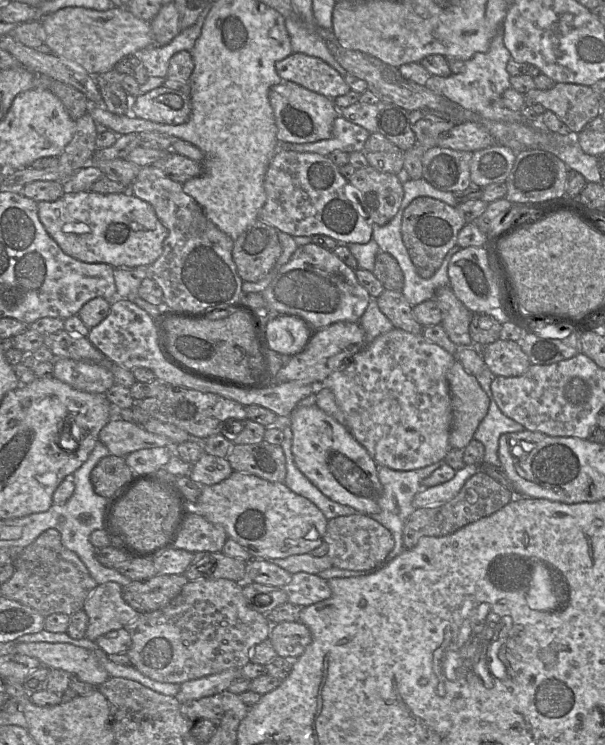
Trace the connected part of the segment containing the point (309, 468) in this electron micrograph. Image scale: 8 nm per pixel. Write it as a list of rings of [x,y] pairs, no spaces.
[[[317,405],[297,407],[290,415],[292,454],[297,468],[329,499],[348,505],[358,513],[379,513],[378,500],[383,486],[378,478],[379,465],[354,438],[348,428]]]

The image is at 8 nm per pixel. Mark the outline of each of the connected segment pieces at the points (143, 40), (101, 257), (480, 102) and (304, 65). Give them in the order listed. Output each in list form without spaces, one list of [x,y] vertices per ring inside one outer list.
[[[114,6],[106,11],[83,7],[66,7],[45,15],[41,19],[41,24],[45,31],[45,44],[50,48],[51,52],[83,68],[91,76],[108,72],[122,58],[134,55],[138,51],[153,45],[150,22],[135,17],[125,7]]]
[[[128,190],[119,194],[82,191],[64,193],[53,202],[37,202],[38,217],[47,233],[69,256],[87,263],[106,263],[114,268],[149,266],[162,254],[167,228],[160,222],[153,206]]]
[[[502,26],[493,37],[487,52],[478,52],[465,62],[464,71],[448,77],[431,75],[425,86],[441,94],[463,108],[498,122],[527,123],[520,112],[510,110],[502,102],[502,94],[511,87],[507,63],[511,59],[509,50],[504,45]]]
[[[292,53],[278,61],[275,69],[283,81],[294,82],[332,100],[351,90],[334,68],[317,57]]]

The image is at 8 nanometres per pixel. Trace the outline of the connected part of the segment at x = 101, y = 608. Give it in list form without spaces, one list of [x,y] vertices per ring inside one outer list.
[[[116,582],[98,584],[86,599],[83,611],[89,618],[85,638],[91,641],[112,630],[124,628],[139,613],[122,597],[122,587]]]

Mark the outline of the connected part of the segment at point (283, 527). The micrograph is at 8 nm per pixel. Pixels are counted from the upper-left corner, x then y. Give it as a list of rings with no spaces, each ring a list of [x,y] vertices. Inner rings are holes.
[[[236,471],[218,484],[202,486],[199,499],[191,509],[199,512],[209,522],[222,527],[229,538],[248,551],[252,559],[273,560],[310,553],[322,544],[328,525],[328,519],[314,503],[294,493],[284,482],[270,482],[253,474]],[[311,528],[318,531],[316,539],[307,539]]]

